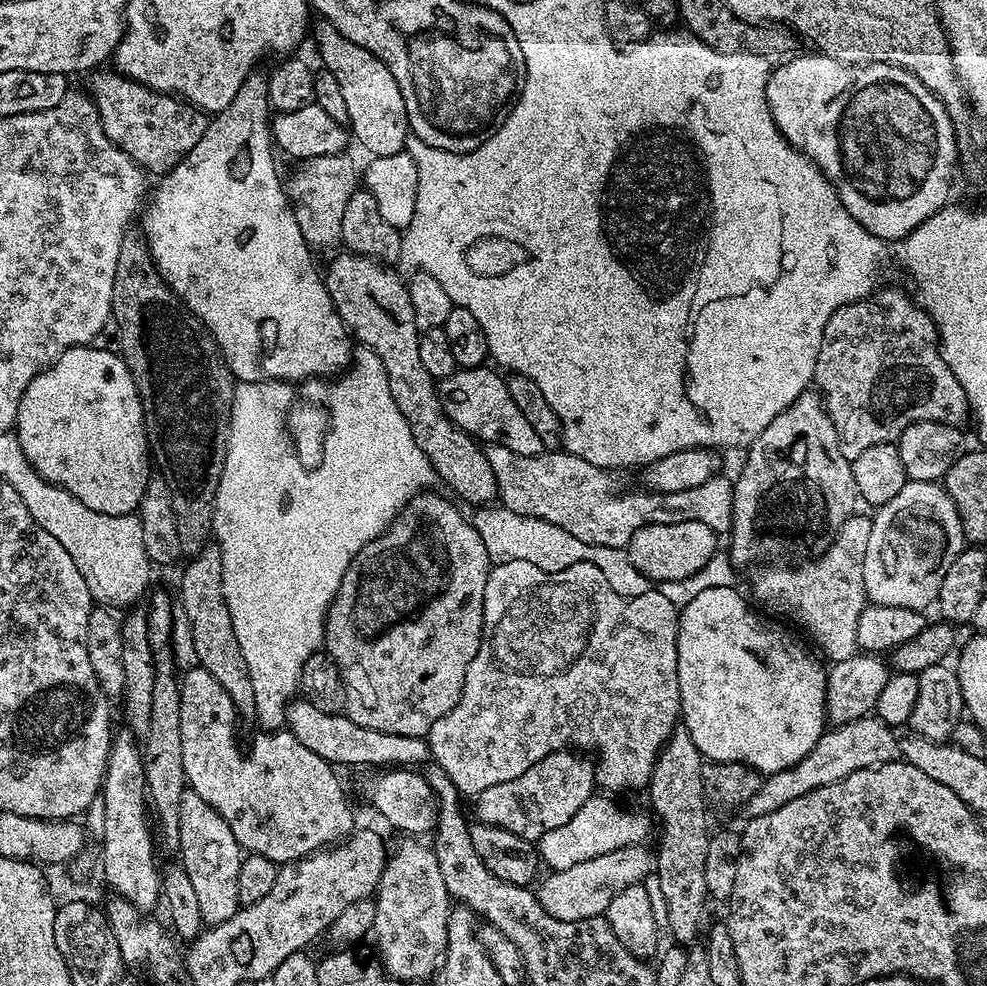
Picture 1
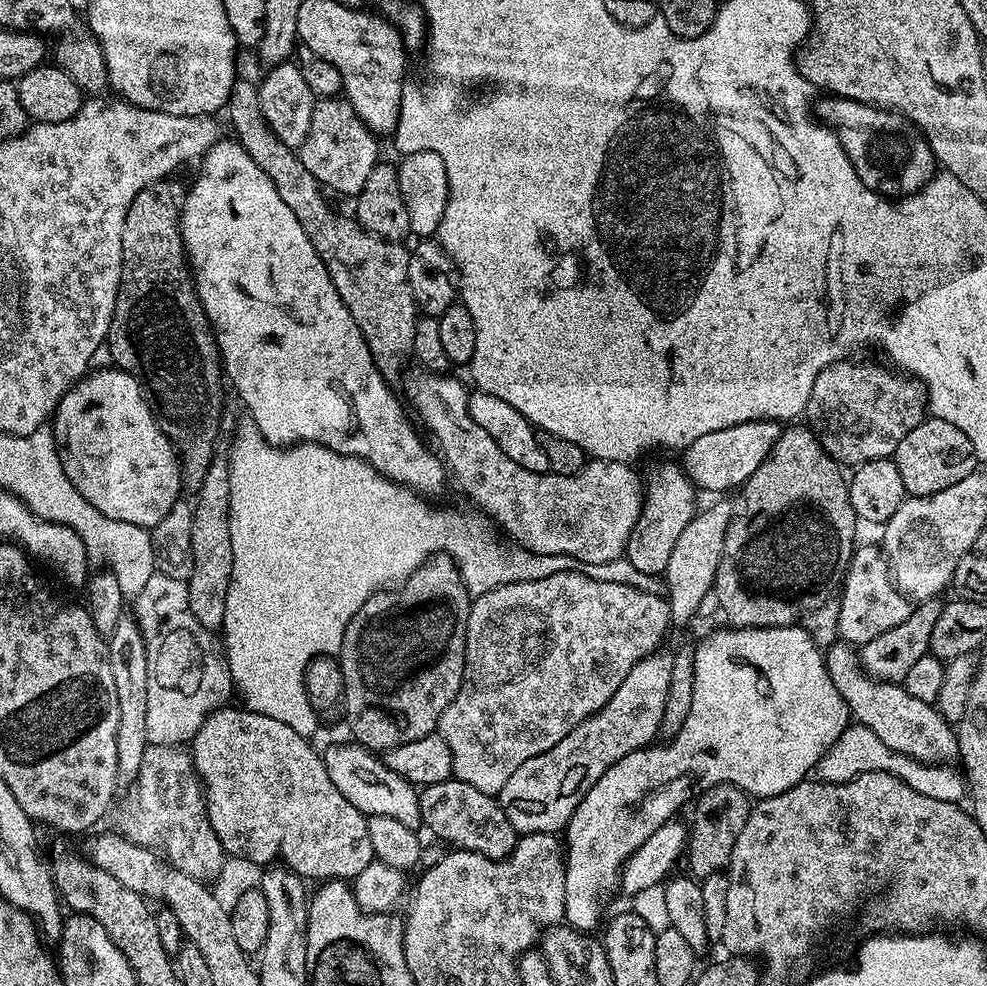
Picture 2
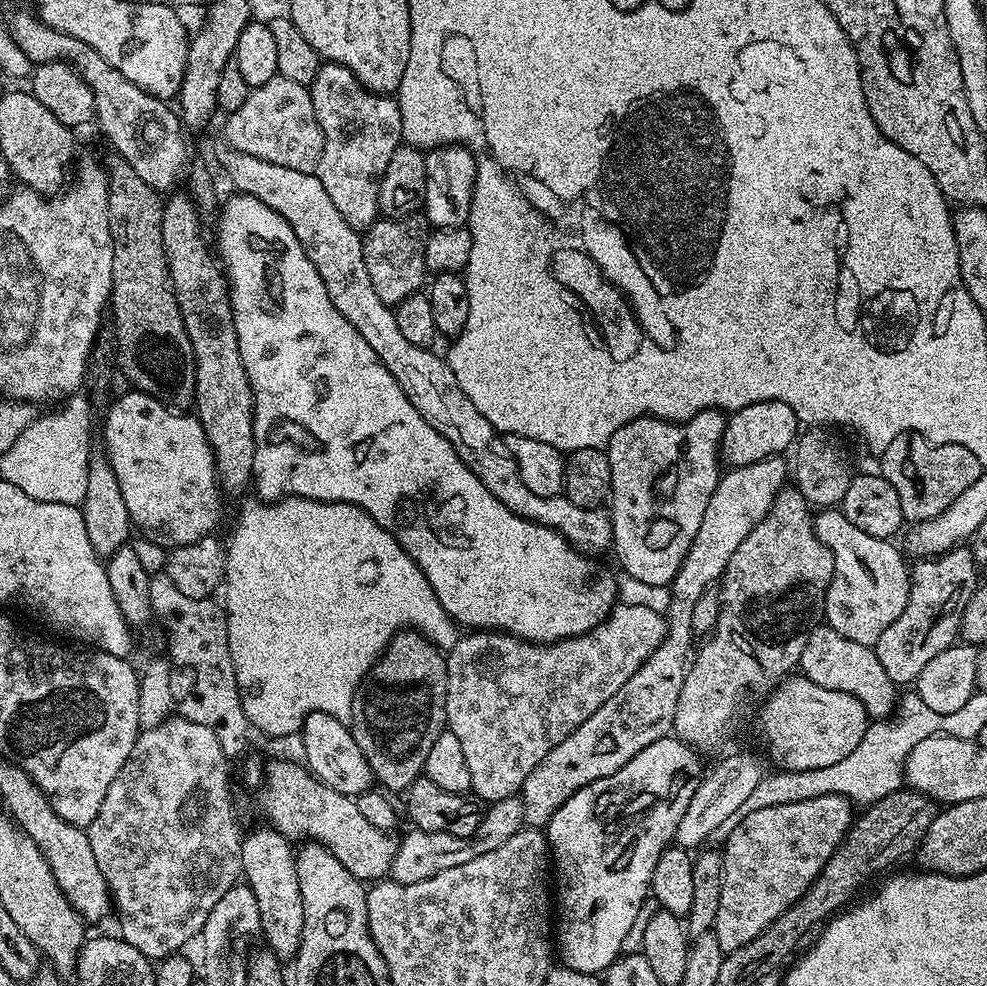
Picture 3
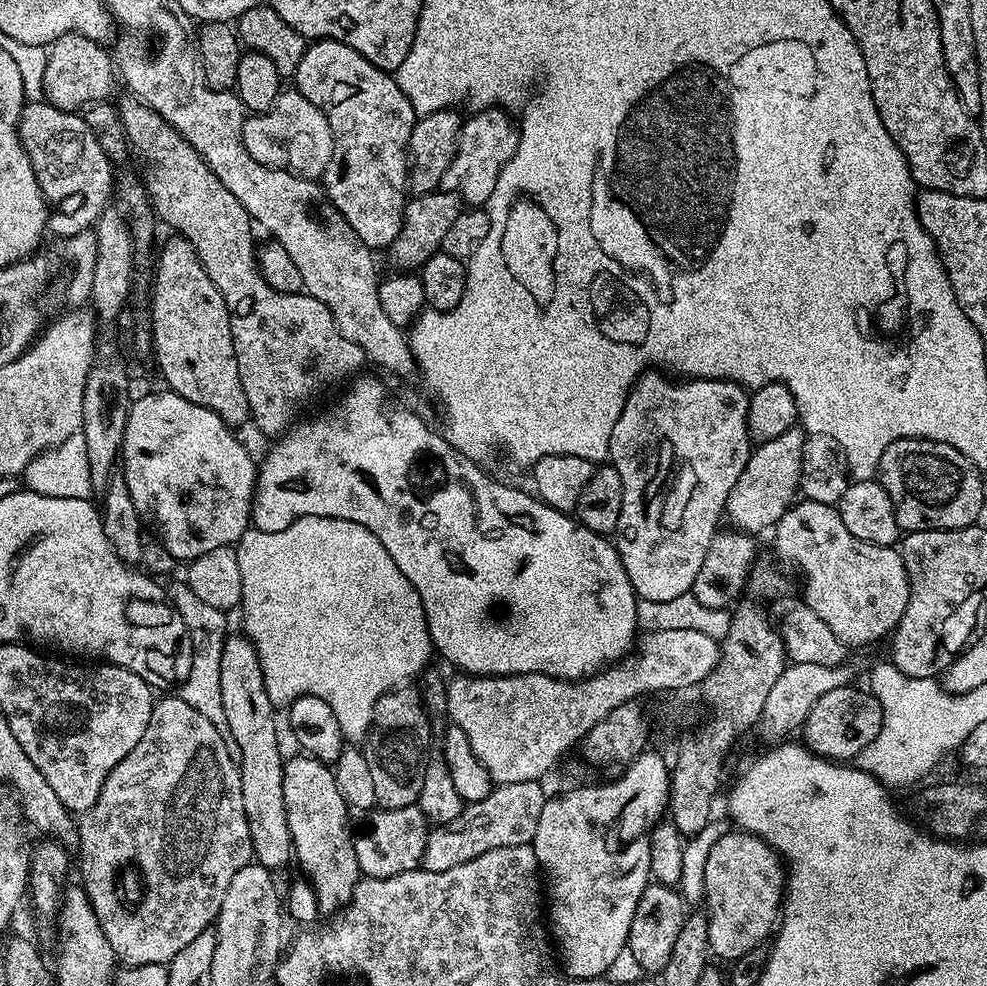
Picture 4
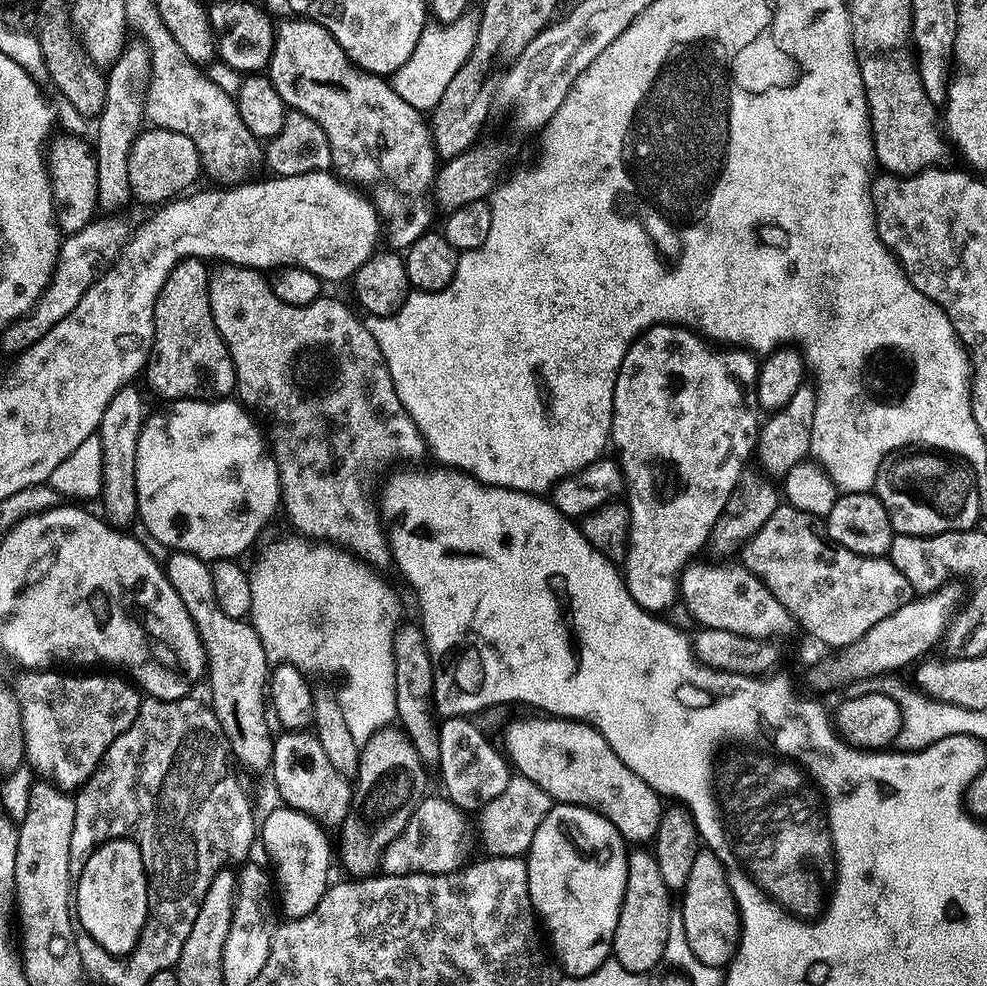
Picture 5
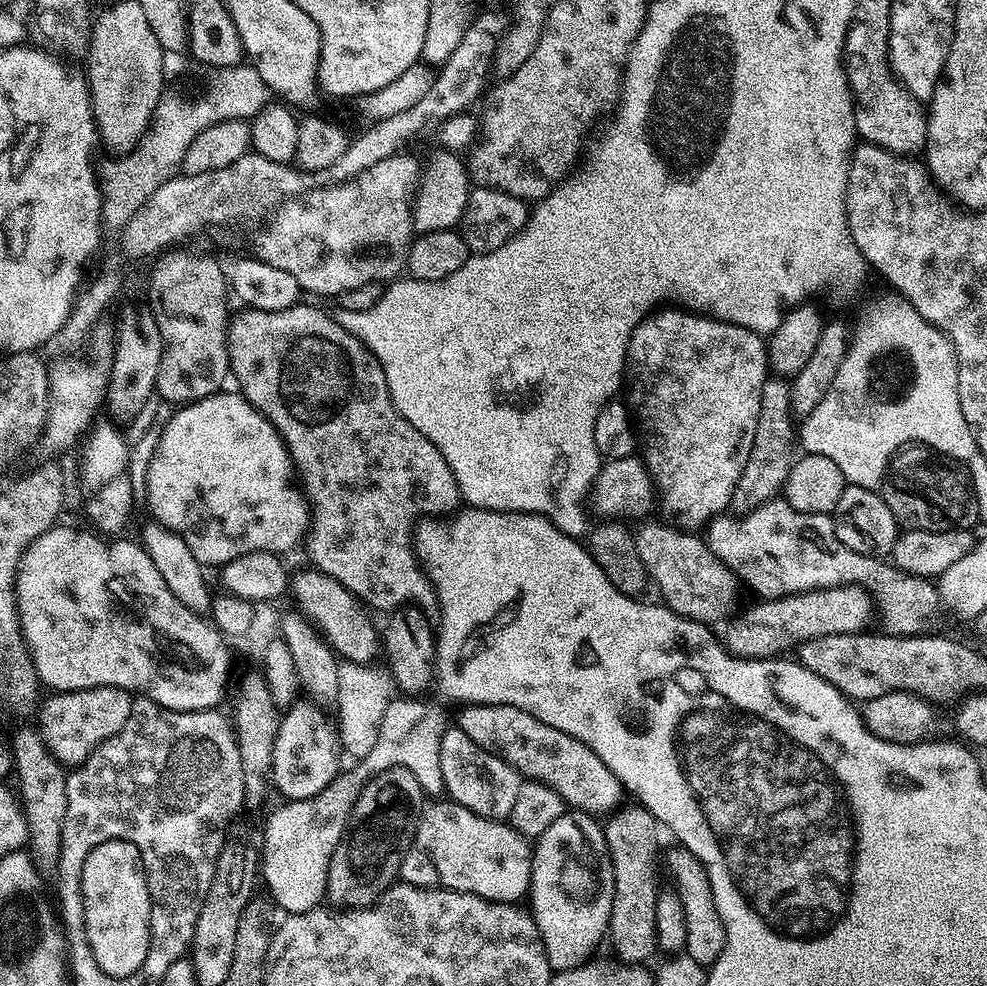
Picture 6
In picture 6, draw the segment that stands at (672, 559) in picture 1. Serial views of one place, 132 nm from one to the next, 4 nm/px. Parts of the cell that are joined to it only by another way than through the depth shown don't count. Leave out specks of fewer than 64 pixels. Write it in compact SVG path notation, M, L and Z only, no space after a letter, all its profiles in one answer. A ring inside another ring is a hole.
M668 306L645 316L644 321L633 330L628 343L626 361L626 388L629 388L627 403L638 425L639 435L642 437L642 448L644 444L642 459L652 477L652 487L655 499L658 501L658 508L661 508L666 515L673 516L677 520L675 523L681 529L696 530L699 524L707 525L717 516L729 511L734 486L738 486L742 466L746 466L746 458L750 458L750 446L754 446L754 426L758 426L758 406L762 402L762 386L769 376L768 346L765 337L759 332L751 332L742 326L728 324L725 320L713 320L710 316L702 316L695 312L681 310L676 306Z

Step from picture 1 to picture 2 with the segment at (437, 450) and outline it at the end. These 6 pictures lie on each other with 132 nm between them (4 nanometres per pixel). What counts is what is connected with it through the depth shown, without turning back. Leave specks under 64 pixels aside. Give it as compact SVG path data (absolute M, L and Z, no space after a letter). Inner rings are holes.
M237 79L226 105L227 112L236 131L233 132L235 139L251 154L254 162L262 166L266 178L274 182L274 190L278 190L282 202L286 202L286 206L294 210L294 218L302 222L302 230L306 230L318 258L322 258L334 282L334 290L338 290L342 302L350 310L350 318L358 322L358 330L362 330L378 370L385 380L399 381L400 367L412 356L414 326L418 319L416 299L408 281L409 249L403 243L383 240L381 236L367 232L351 215L335 216L328 209L322 186L314 174L302 166L299 151L286 146L286 142L270 130L262 114L260 86L255 79Z

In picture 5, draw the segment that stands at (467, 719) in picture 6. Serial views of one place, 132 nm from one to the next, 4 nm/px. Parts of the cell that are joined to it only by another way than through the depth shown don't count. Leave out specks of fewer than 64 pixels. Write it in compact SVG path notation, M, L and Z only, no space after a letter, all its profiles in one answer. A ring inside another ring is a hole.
M536 714L533 720L514 721L504 734L504 744L511 767L519 775L530 778L534 786L542 786L542 790L546 790L553 802L593 808L620 831L629 845L648 846L655 841L660 815L665 809L660 793L655 792L638 774L634 774L634 770L630 770L630 766L626 766L626 762L618 758L618 754L614 754L610 742L606 742L604 735L592 724Z

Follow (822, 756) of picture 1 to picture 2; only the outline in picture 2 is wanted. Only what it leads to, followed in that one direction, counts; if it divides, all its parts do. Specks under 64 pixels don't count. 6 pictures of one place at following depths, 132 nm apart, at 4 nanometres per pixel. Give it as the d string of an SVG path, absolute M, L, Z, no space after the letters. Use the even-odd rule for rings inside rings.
M852 722L834 742L814 769L815 779L822 780L826 784L841 784L847 780L852 780L858 774L867 772L885 772L894 774L894 778L902 778L906 786L918 790L920 794L926 794L926 798L938 798L938 802L950 802L955 804L963 801L966 796L966 780L959 771L955 772L955 767L946 764L923 764L906 754L898 754L898 750L890 750L874 730L866 726Z

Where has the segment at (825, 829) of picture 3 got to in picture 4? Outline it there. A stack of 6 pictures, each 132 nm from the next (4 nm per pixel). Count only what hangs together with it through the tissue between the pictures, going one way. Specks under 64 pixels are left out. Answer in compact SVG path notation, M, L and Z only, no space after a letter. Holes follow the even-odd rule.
M725 831L714 842L704 875L708 946L713 957L721 956L727 962L757 951L760 943L773 935L786 891L786 868L771 843L751 832L731 831Z

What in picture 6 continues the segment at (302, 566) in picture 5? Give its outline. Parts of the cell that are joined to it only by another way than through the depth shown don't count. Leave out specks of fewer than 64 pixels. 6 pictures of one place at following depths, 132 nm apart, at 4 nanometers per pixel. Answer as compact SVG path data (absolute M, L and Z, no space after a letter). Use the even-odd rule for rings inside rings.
M344 662L340 665L338 744L353 758L361 758L373 749L378 739L379 723L382 722L388 704L394 699L391 675L383 667L371 668L370 665L368 662Z

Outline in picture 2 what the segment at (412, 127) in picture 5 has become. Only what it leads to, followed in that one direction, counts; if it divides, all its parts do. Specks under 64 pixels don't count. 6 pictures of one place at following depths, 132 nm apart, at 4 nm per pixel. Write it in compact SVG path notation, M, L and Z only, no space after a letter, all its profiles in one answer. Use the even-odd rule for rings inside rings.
M320 98L317 99L314 114L310 118L310 130L298 151L302 158L302 166L306 166L310 174L314 174L314 178L321 186L325 189L333 188L334 191L341 192L348 198L355 198L362 190L362 186L366 186L366 178L370 178L370 170L374 170L374 166L381 159L379 143L381 144L381 141L376 133L364 125L362 118L358 118L354 106L347 98Z

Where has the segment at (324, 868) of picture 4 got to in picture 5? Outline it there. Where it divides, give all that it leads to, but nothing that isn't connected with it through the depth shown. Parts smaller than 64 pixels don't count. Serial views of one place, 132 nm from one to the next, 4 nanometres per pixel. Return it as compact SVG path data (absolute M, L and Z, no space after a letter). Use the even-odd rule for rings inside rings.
M284 730L275 737L270 775L276 783L277 794L284 799L281 801L287 807L312 816L325 829L335 829L348 817L348 809L352 806L353 785L349 777L334 770L330 758L326 758L322 751L322 742L318 742L311 731Z

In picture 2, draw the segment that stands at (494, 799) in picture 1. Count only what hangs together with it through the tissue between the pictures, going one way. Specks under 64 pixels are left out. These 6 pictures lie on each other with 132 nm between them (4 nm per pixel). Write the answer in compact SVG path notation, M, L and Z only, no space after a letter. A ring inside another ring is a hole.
M657 650L642 658L622 678L622 686L614 690L610 702L590 718L586 718L562 742L550 746L542 754L522 762L498 793L498 799L517 833L550 832L567 829L574 810L586 794L606 774L614 762L626 754L649 747L657 739L662 712L666 710L666 696L670 690L670 674L674 671L671 651Z

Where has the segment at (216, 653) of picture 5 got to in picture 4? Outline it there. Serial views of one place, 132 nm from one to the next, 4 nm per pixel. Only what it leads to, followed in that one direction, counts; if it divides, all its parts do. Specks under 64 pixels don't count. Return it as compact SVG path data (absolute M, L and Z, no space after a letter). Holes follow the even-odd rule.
M243 634L229 635L222 650L222 704L226 710L228 732L234 734L242 750L240 781L242 806L250 826L250 842L255 863L277 870L293 859L292 835L286 822L286 802L282 794L285 757L280 757L280 740L276 737L274 705L266 694L256 646Z

